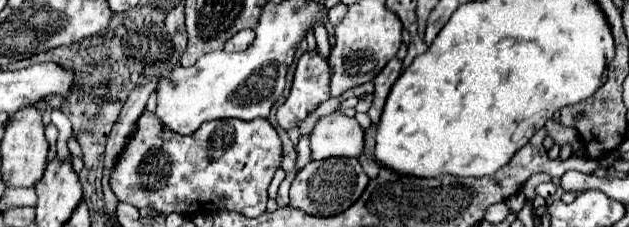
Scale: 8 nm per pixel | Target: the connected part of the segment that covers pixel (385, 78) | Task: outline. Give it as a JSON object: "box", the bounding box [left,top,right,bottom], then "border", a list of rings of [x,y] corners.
{"box":[368,58,403,125],"border":[[[393,58],[383,70],[381,74],[373,80],[374,86],[374,98],[370,109],[368,110],[368,115],[371,119],[371,122],[375,125],[378,124],[379,118],[382,114],[383,107],[385,105],[389,90],[391,86],[395,84],[395,80],[399,78],[403,66],[401,66],[401,60],[399,58]]]}

